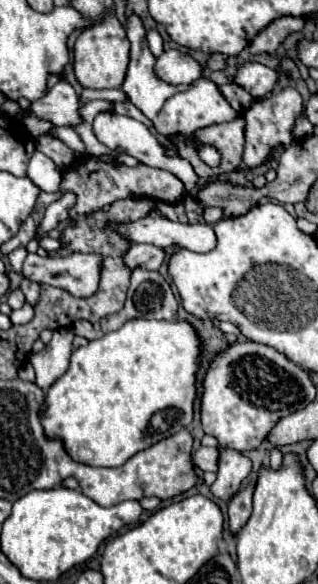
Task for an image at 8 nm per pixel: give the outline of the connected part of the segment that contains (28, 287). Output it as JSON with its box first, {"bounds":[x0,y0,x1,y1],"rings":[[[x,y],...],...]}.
{"bounds":[21,279,41,305],"rings":[[[23,279],[23,283],[21,283],[21,291],[23,291],[23,295],[25,295],[25,301],[29,303],[29,305],[37,305],[37,301],[39,301],[39,297],[41,297],[41,287],[35,283],[35,281],[29,281],[29,279]]]}

